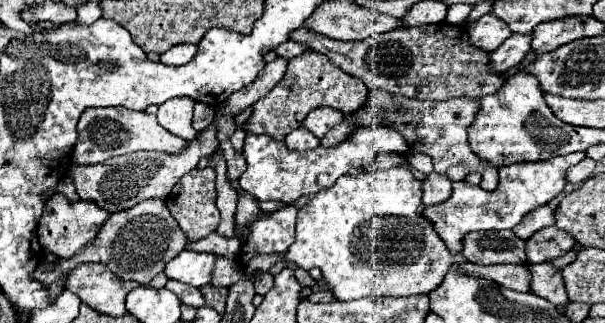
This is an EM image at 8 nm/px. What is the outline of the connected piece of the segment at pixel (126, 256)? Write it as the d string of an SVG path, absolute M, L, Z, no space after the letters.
M150 198L150 200L138 202L136 206L128 210L114 212L110 220L102 226L102 230L98 232L92 244L88 244L82 252L78 252L70 260L58 260L58 266L52 272L40 270L38 266L34 272L34 278L44 282L50 288L50 298L54 298L64 288L64 278L68 270L72 270L74 266L82 262L100 262L122 280L136 280L138 284L148 284L156 274L164 270L168 260L172 260L178 252L184 250L186 242L188 238L186 234L182 234L182 228L168 212L166 202L162 198Z

